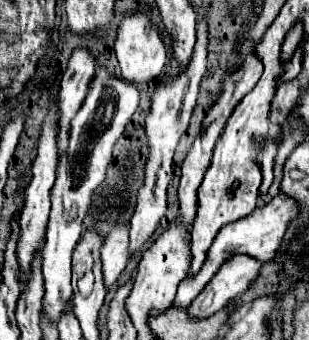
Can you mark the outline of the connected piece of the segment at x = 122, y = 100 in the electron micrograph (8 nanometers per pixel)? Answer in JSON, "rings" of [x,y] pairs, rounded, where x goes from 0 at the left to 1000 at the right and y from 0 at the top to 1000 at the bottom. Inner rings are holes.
{"rings":[[[343,185],[311,197],[311,215],[285,250],[285,274],[265,297],[265,315],[227,356],[227,426],[194,456],[181,538],[162,562],[168,621],[149,668],[149,721],[136,732],[136,803],[142,803],[142,921],[188,950],[201,909],[214,909],[220,879],[233,874],[227,838],[227,768],[233,738],[265,691],[265,650],[291,615],[304,556],[343,526],[343,491],[362,474],[369,421],[395,403],[408,362],[434,338],[453,297],[453,268],[421,238],[362,215]]]}

